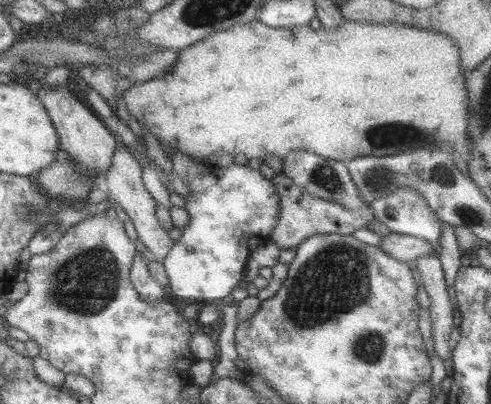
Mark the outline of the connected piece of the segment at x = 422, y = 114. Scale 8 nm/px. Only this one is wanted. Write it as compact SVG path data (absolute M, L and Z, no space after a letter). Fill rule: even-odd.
M257 19L248 23L240 23L225 30L218 30L208 34L198 41L192 42L188 47L176 51L172 67L163 74L146 80L142 83L131 84L122 94L128 113L135 118L137 123L147 130L159 141L161 149L169 158L169 152L176 150L185 154L193 161L207 161L213 152L223 152L231 155L241 153L247 159L257 159L263 162L267 154L275 155L282 159L291 151L308 151L322 158L339 160L345 164L359 156L391 156L391 154L405 154L423 148L437 150L441 148L452 158L452 153L459 154L467 162L471 150L471 138L465 136L465 86L460 70L459 53L455 43L446 36L427 30L426 28L413 28L387 22L385 24L367 24L342 19L342 23L335 28L314 30L309 25L293 27L270 27Z

